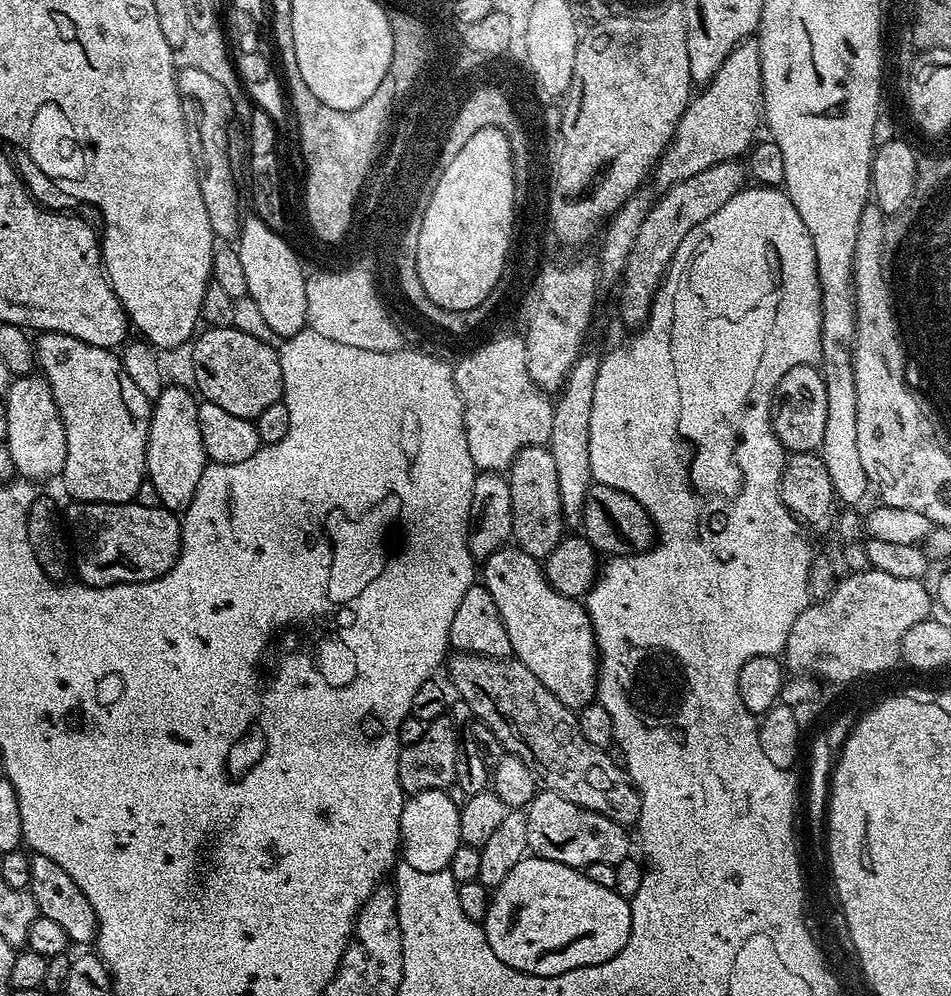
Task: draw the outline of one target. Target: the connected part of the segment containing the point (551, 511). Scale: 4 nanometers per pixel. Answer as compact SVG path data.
M531 444L524 448L511 468L507 469L506 479L510 486L512 503L512 535L515 547L521 548L536 560L543 561L558 546L566 535L562 498L558 494L558 473L554 467L554 454L546 446Z

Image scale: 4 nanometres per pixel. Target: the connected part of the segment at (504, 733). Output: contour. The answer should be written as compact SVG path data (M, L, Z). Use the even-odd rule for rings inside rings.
M456 652L446 660L446 672L456 687L461 701L467 704L469 713L479 723L489 726L494 731L505 753L522 758L526 766L532 768L537 785L548 792L556 792L562 798L582 806L586 810L594 810L606 818L625 826L635 825L640 818L640 794L632 794L634 789L628 773L623 767L615 765L608 757L607 751L586 742L582 738L582 730L576 721L577 713L567 708L542 682L538 682L524 663L515 658L495 660L489 656L470 656L466 652Z

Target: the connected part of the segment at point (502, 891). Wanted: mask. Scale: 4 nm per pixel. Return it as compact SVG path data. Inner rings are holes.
M535 854L526 855L494 889L488 901L488 913L482 921L490 950L494 950L506 966L535 976L566 974L566 970L578 970L614 958L618 950L626 946L631 925L631 903L619 896L615 888L597 886L581 869Z

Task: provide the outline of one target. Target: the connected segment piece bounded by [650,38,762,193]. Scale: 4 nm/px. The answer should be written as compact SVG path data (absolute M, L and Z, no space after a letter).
M749 38L729 54L722 66L718 66L714 78L703 85L704 93L689 99L676 133L651 173L650 180L656 183L657 193L665 192L680 180L694 178L694 174L702 174L702 170L710 170L710 166L724 160L739 161L753 147L757 139L756 127L762 124L761 82L760 45Z

